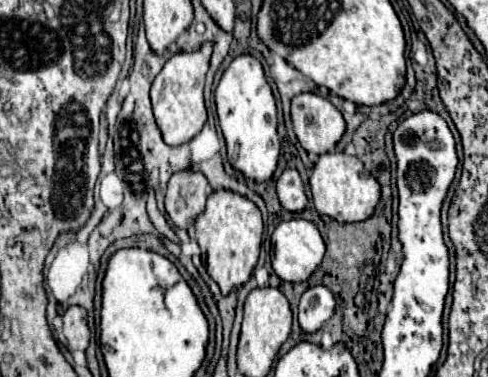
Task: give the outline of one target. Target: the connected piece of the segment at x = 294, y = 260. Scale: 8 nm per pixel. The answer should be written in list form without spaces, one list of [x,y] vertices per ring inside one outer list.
[[[303,218],[281,222],[271,236],[271,244],[273,244],[273,270],[285,282],[307,280],[315,272],[315,268],[321,264],[323,254],[325,254],[325,244],[317,226]]]

